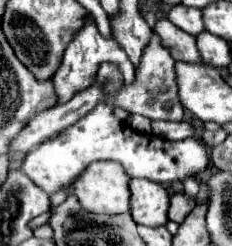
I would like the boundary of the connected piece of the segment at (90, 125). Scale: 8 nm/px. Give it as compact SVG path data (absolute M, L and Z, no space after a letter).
M98 104L76 124L58 132L48 142L42 142L36 150L26 154L20 166L22 172L30 176L30 180L36 182L46 194L54 194L60 190L70 190L76 182L76 176L80 176L94 160L116 160L132 178L148 178L158 184L182 182L188 176L196 176L208 168L210 150L200 138L186 138L176 142L152 134L138 134L128 124L120 122L114 114L100 114L102 110L114 108L108 104Z

